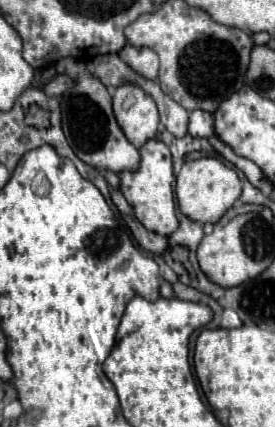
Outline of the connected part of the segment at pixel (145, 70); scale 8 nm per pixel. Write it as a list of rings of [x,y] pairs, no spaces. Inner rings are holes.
[[[127,44],[121,52],[119,52],[121,60],[125,60],[125,64],[129,64],[129,68],[133,68],[137,74],[149,78],[149,80],[157,80],[157,72],[159,72],[159,60],[157,54],[151,48],[133,48],[131,44]]]

